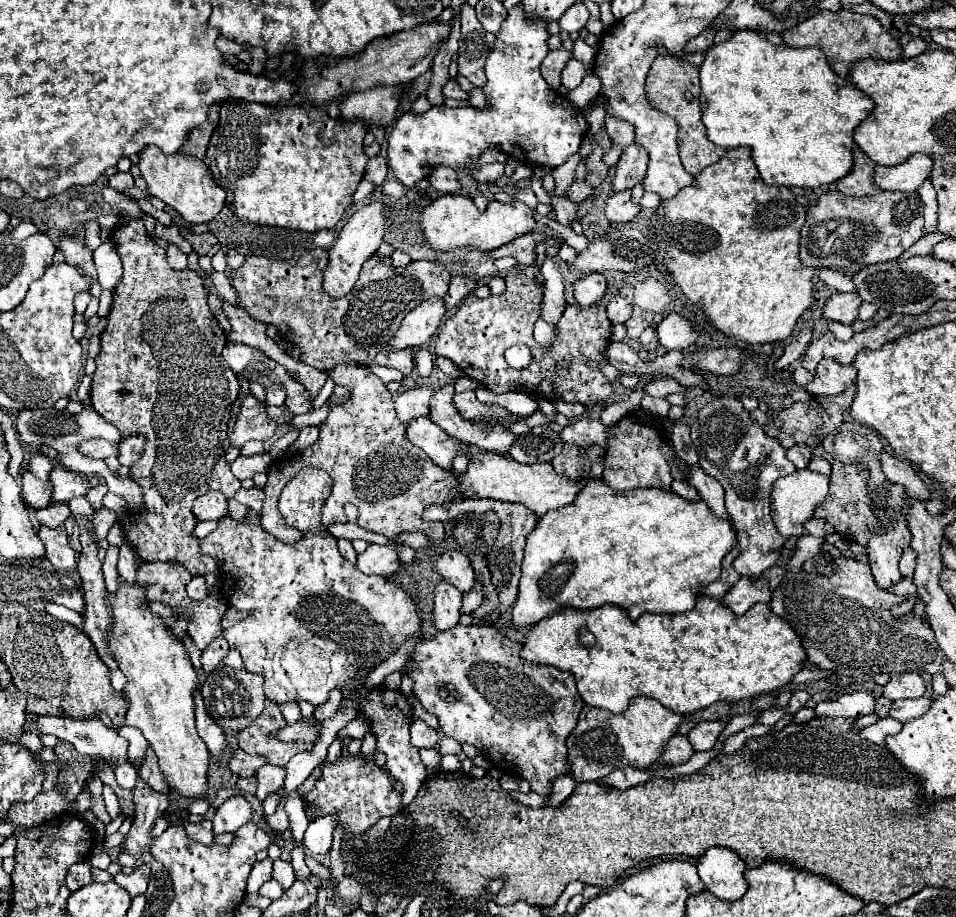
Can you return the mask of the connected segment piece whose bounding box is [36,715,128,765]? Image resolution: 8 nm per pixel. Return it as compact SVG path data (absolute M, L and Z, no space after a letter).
M40 715L36 719L38 733L56 735L62 741L74 745L82 755L102 757L110 765L126 761L128 741L114 729L106 727L100 719L68 719L54 715Z

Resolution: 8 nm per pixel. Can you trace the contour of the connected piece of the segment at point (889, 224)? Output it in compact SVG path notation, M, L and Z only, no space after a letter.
M828 189L818 197L818 203L808 209L806 223L800 231L800 259L816 271L844 267L848 275L854 275L866 265L900 257L900 253L922 237L922 229L924 215L916 191L880 191L870 197L850 197L838 189Z

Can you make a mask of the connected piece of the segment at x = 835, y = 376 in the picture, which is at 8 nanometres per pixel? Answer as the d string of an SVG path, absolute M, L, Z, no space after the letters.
M822 359L816 367L814 379L804 385L804 389L812 395L838 395L850 383L856 381L856 367L842 365L834 359Z

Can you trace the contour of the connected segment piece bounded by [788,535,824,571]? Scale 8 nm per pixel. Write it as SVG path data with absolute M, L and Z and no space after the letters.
M802 535L796 543L796 553L794 557L790 559L788 567L792 567L792 571L802 571L802 563L808 559L808 557L814 557L820 549L824 539L818 539L818 537L812 537L812 535Z

